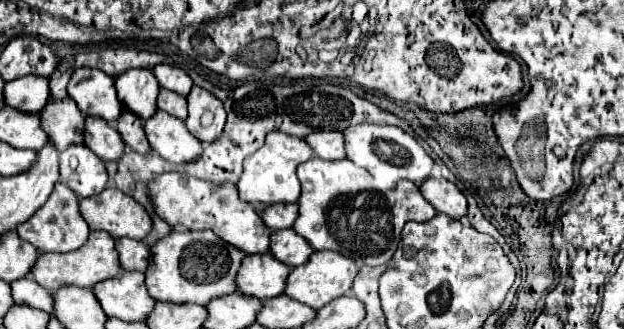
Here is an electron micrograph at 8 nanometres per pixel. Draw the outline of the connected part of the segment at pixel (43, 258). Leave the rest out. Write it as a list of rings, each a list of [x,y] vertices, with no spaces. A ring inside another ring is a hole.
[[[91,230],[87,242],[77,248],[75,252],[67,252],[67,254],[55,254],[55,252],[45,252],[39,254],[33,268],[31,268],[31,276],[35,278],[35,282],[39,282],[45,290],[57,290],[59,286],[83,286],[83,288],[91,288],[95,286],[95,282],[113,278],[115,274],[121,272],[119,266],[119,254],[115,254],[115,240],[107,234],[107,232],[99,232],[99,230]]]

